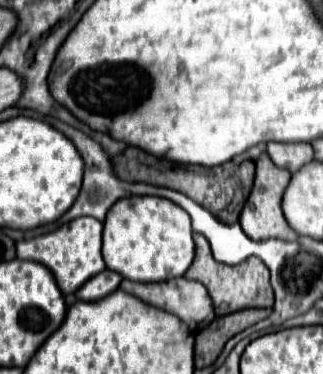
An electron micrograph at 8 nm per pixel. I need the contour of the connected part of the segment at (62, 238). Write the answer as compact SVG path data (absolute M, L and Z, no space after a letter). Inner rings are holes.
M78 217L52 233L28 241L18 241L16 247L18 247L18 259L36 261L50 267L64 295L74 293L92 275L98 275L100 271L106 269L102 259L102 223L92 217Z

